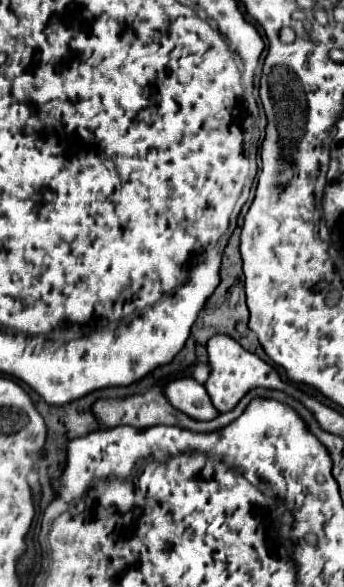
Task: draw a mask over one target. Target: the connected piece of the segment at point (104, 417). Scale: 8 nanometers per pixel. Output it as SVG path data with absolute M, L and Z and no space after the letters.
M152 388L144 394L132 394L132 396L126 396L126 398L100 398L94 402L92 406L92 414L94 418L98 418L98 422L102 422L102 428L114 428L118 424L132 424L136 428L150 428L150 426L158 426L158 424L166 424L166 426L180 426L180 428L190 428L194 432L212 432L212 430L220 430L224 426L228 426L234 418L238 418L242 414L242 410L248 406L248 402L254 398L254 396L264 396L264 398L276 398L280 402L286 402L290 406L294 406L294 398L288 396L286 392L278 392L278 390L266 390L266 388L254 388L250 390L250 394L246 394L246 398L242 398L242 402L238 402L238 406L234 406L234 410L226 412L226 414L218 414L214 420L210 422L200 422L200 420L194 420L186 414L182 414L180 410L174 410L170 406L170 402L166 400L166 396Z

